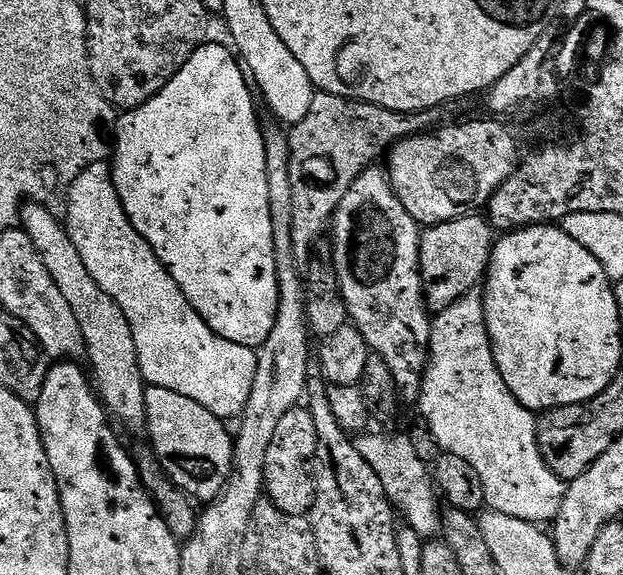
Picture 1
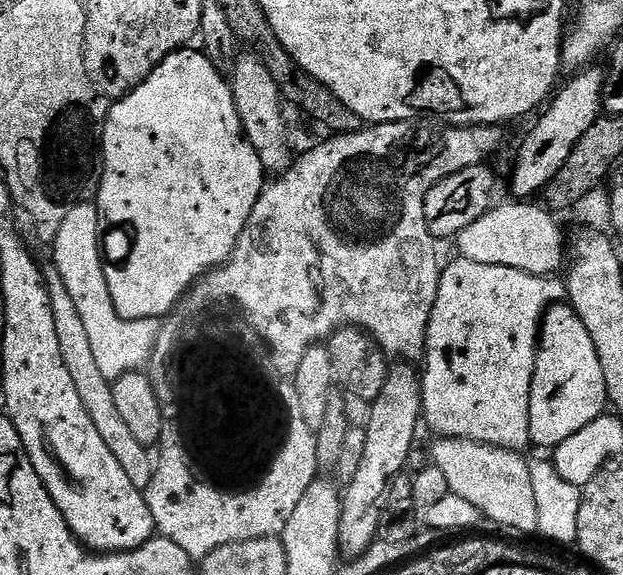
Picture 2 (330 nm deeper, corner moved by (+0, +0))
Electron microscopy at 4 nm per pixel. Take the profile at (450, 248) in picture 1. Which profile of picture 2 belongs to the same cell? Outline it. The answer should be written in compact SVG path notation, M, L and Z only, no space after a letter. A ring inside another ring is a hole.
M589 66L568 78L572 80L565 79L564 89L562 84L543 111L535 117L536 125L525 134L520 157L516 160L516 169L512 172L512 192L517 201L524 202L529 198L539 197L554 178L554 174L558 174L558 170L566 166L566 158L570 158L570 154L578 146L582 134L586 134L586 130L590 130L590 126L601 119L604 112L606 72L603 67L596 67Z

